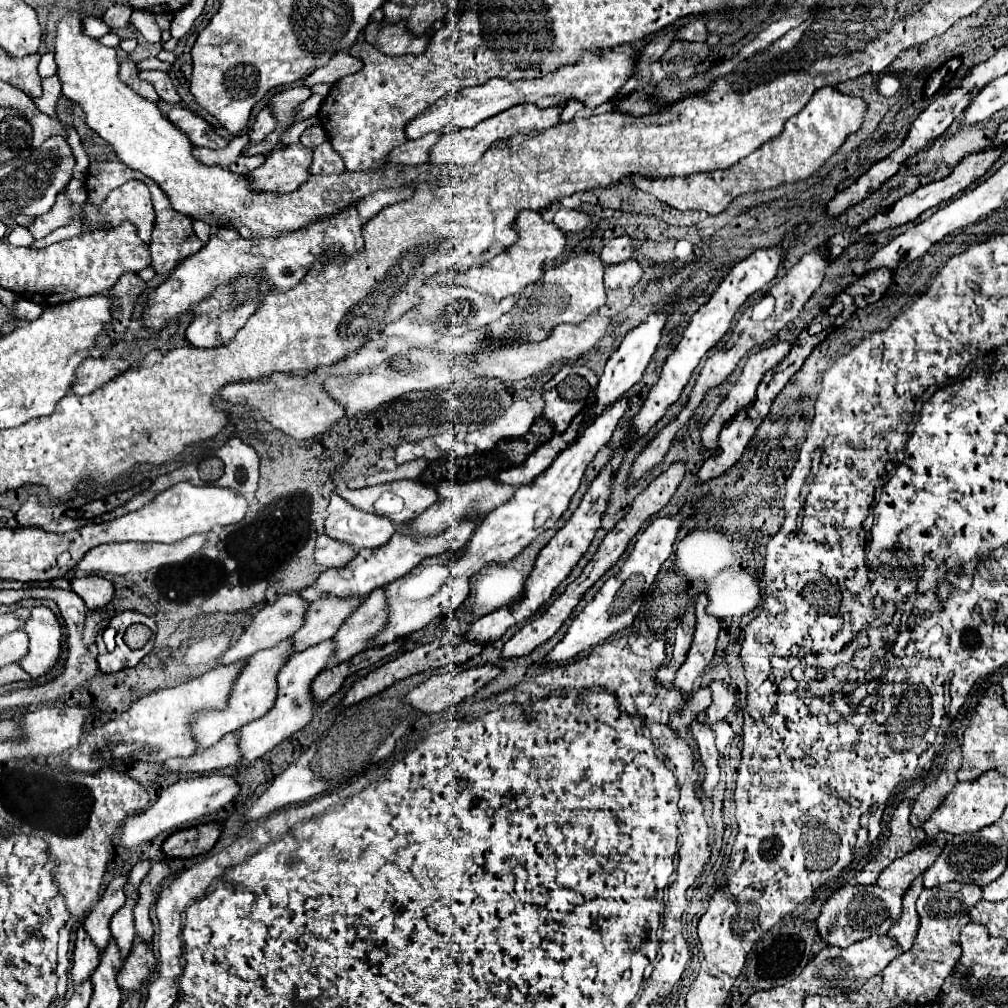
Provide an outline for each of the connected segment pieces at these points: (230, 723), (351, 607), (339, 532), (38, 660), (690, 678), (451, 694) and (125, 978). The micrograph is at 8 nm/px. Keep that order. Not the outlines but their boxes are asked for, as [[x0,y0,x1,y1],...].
[[193,639,293,749],[291,595,363,651],[325,493,395,551],[19,607,61,677],[675,593,719,693],[405,665,501,713],[117,937,157,993]]

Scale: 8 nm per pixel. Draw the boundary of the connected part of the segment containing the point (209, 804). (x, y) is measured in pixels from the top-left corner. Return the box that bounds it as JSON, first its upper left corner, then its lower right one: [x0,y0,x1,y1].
[121,775,239,847]

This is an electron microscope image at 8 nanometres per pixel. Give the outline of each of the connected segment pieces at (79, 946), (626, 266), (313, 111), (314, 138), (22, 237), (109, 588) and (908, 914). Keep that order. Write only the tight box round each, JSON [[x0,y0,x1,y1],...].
[[71,925,99,985],[605,259,643,289],[297,95,321,121],[301,125,327,149],[11,225,33,247],[69,575,113,609],[889,889,919,951]]

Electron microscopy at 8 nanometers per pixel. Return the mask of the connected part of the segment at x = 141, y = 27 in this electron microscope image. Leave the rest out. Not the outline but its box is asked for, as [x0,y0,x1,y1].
[130,10,161,43]

